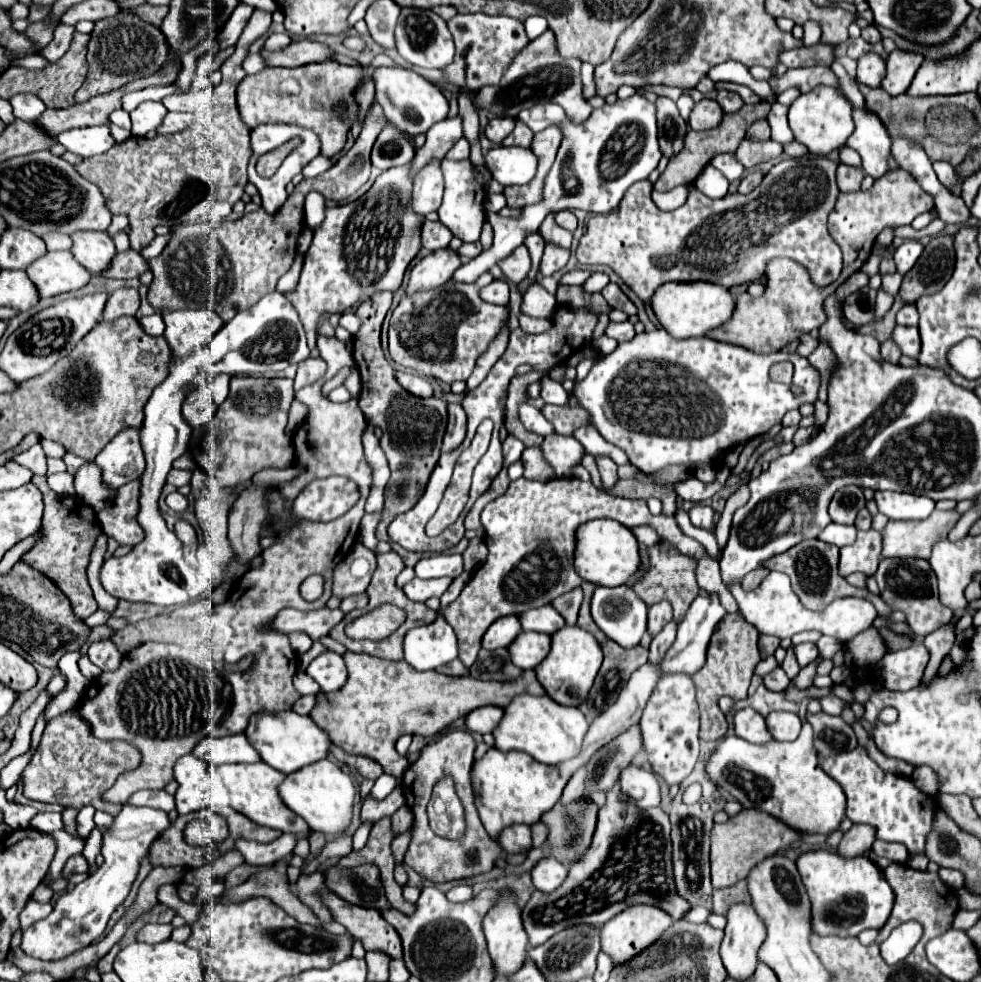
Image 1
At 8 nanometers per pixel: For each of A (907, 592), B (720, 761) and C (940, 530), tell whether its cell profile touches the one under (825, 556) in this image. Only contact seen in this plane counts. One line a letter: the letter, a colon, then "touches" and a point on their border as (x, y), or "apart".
A: touches (885, 603)
B: apart
C: apart

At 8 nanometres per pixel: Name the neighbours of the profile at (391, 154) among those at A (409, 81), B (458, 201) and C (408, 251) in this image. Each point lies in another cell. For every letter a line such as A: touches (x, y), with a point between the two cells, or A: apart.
A: touches (397, 128)
B: apart
C: touches (396, 166)

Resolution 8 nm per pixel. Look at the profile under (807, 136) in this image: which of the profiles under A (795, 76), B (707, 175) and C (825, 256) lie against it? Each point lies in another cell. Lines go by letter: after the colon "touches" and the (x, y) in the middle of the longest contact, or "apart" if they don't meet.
A: touches (824, 85)
B: apart
C: touches (816, 155)

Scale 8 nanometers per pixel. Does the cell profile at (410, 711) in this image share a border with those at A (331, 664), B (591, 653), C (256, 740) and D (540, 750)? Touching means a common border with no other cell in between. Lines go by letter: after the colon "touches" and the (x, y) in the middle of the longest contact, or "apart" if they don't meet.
A: touches (345, 680)
B: touches (539, 681)
C: touches (320, 727)
D: touches (523, 693)

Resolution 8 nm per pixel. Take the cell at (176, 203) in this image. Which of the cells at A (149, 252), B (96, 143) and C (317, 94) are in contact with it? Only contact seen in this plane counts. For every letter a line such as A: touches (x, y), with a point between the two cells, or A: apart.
A: touches (147, 244)
B: touches (100, 153)
C: touches (237, 105)

